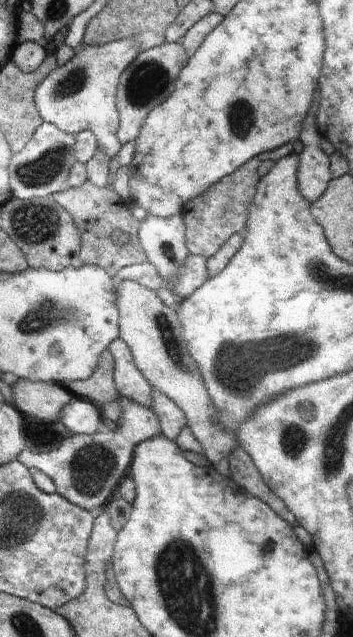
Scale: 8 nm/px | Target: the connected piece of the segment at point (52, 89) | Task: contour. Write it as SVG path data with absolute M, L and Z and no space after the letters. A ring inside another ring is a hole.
M135 37L93 45L82 44L67 63L51 71L37 86L33 101L39 117L65 133L91 131L111 160L122 146L115 135L120 123L116 106L117 88L121 74L141 52L143 47Z

